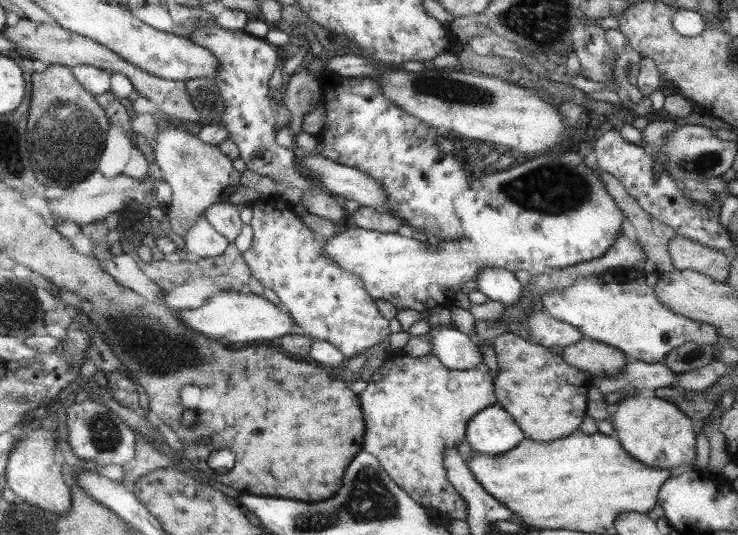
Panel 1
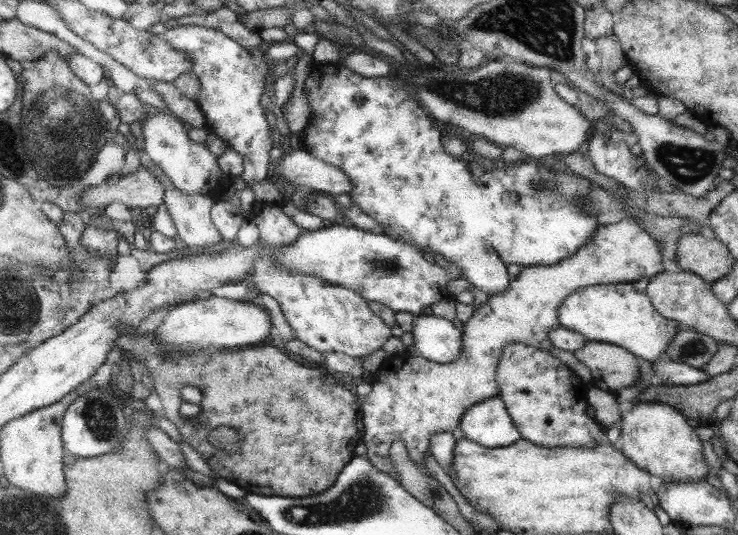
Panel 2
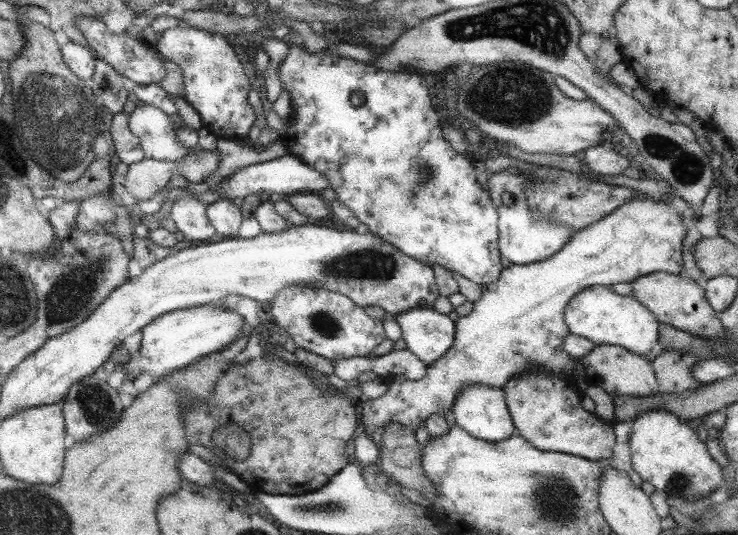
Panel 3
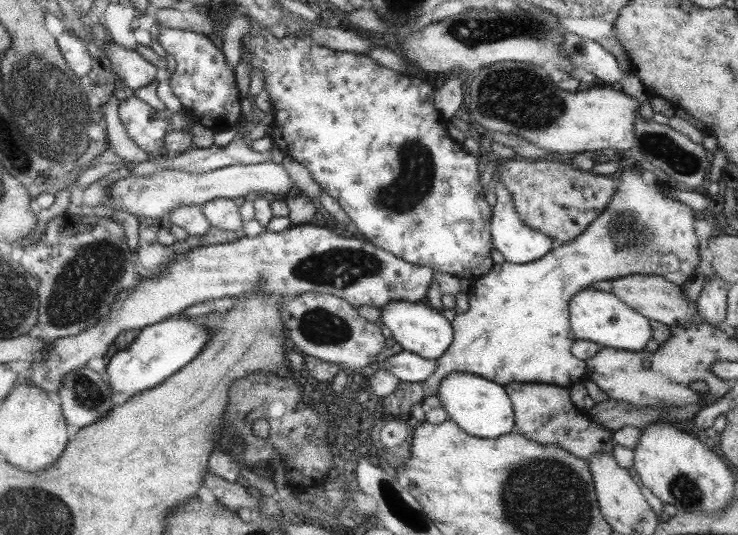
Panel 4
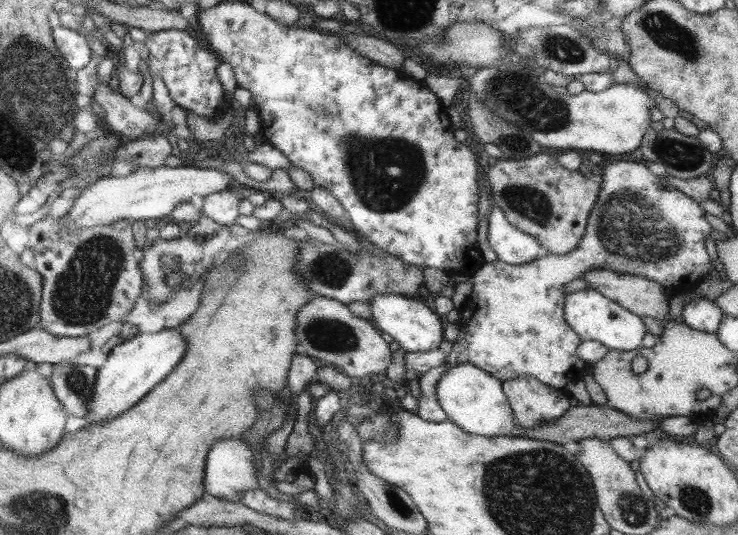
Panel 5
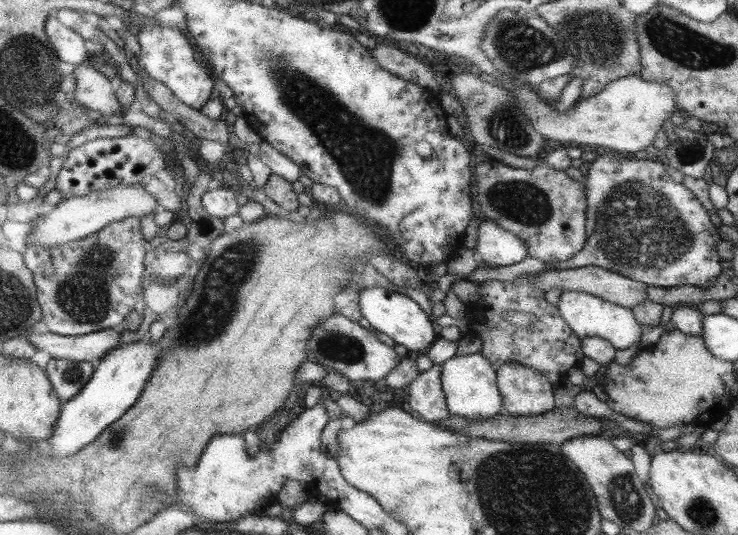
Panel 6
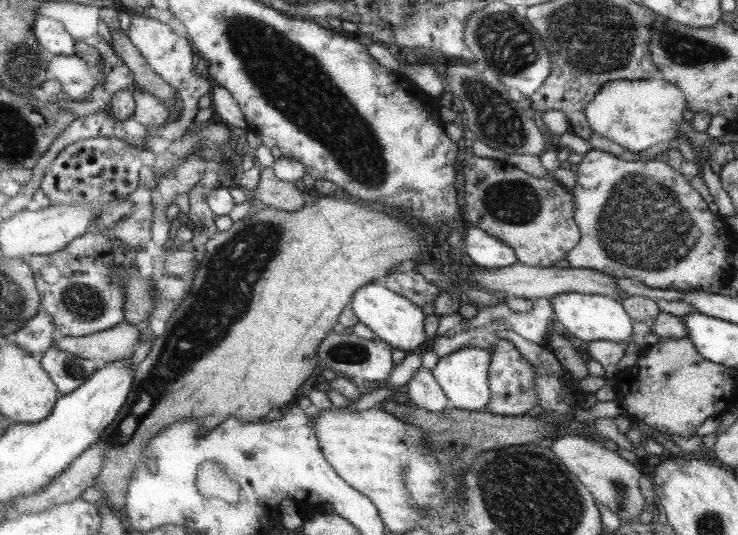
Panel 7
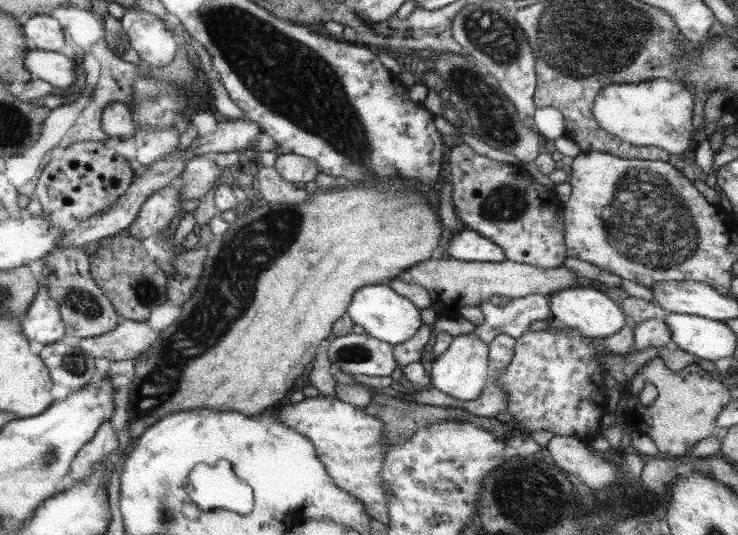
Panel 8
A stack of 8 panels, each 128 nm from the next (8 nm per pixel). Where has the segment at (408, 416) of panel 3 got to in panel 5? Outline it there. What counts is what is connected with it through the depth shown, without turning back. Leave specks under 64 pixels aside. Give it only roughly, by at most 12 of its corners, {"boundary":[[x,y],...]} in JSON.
{"boundary":[[647,164],[601,166],[579,245],[481,263],[443,364],[587,379],[564,285],[672,287],[711,226]]}

